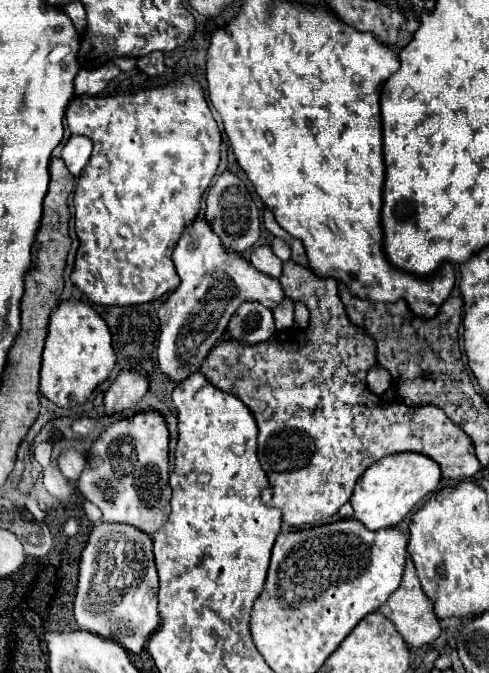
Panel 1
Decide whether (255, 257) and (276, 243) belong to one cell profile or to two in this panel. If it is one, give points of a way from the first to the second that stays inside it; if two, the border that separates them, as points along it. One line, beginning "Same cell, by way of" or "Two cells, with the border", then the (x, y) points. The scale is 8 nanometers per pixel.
Two cells, with the border (270, 244), (272, 246), (274, 254), (276, 254), (276, 256), (279, 256), (284, 262)

